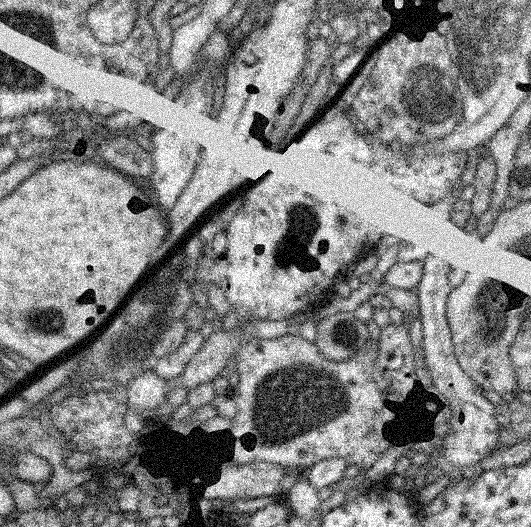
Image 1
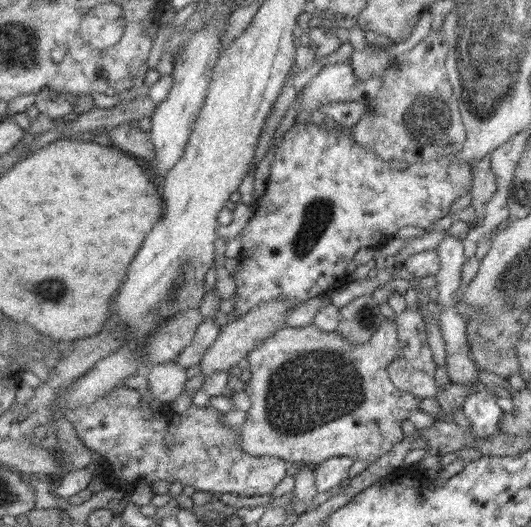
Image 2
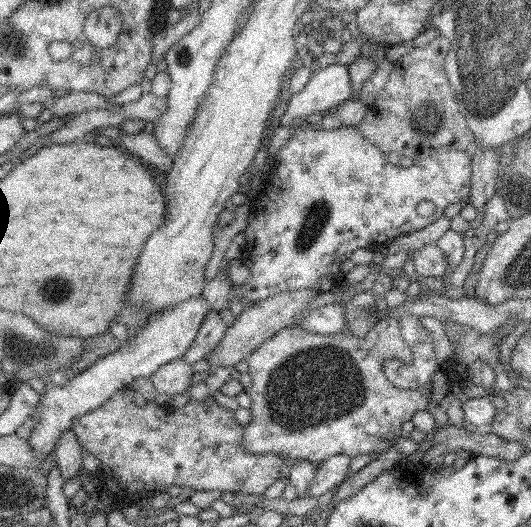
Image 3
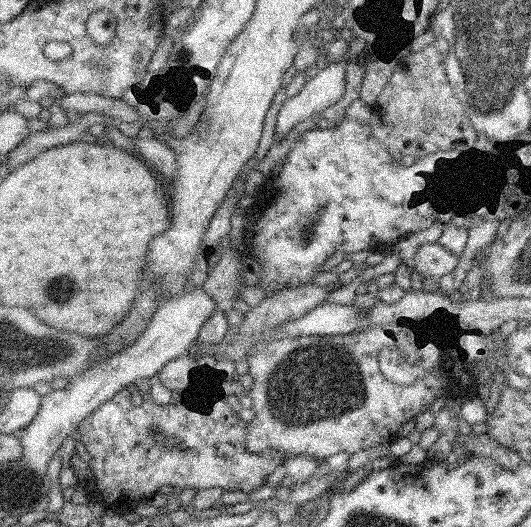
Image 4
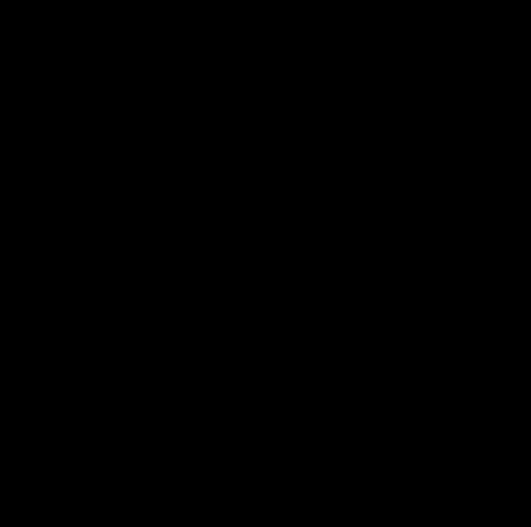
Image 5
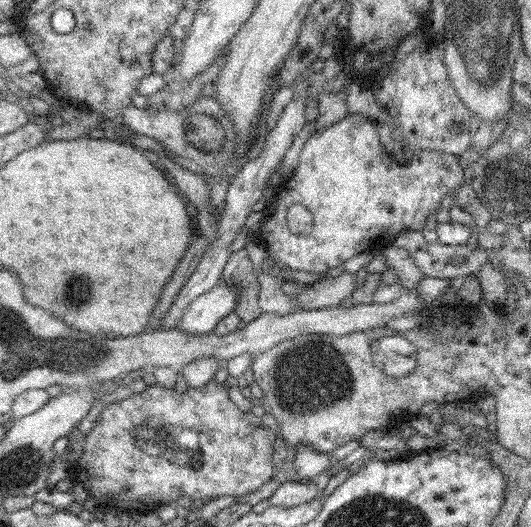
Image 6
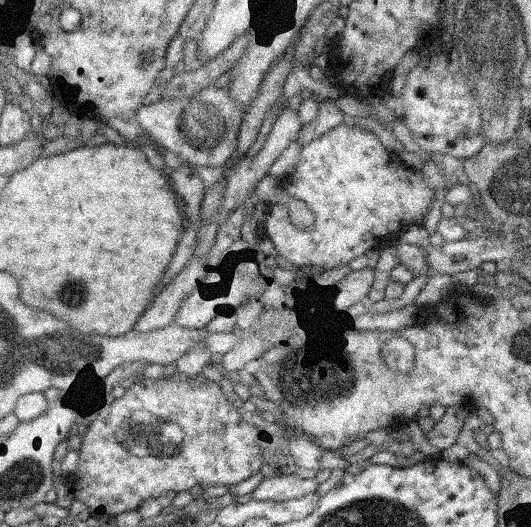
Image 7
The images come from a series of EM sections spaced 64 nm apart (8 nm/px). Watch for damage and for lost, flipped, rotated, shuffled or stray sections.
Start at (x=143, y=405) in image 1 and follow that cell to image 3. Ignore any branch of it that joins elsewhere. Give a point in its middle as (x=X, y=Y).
(x=173, y=378)

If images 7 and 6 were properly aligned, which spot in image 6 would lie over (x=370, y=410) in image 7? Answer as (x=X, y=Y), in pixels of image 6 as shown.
(x=366, y=408)

